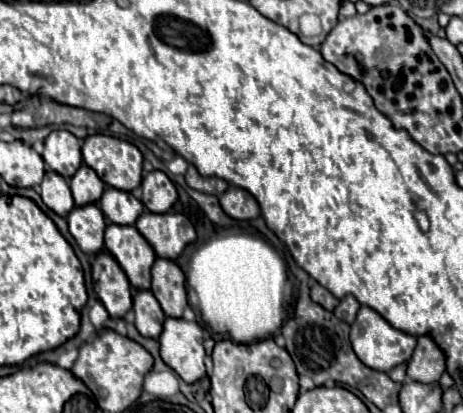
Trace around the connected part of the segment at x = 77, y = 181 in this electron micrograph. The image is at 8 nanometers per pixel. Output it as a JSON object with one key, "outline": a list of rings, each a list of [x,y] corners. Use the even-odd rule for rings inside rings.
{"outline":[[[81,165],[77,169],[77,173],[71,177],[71,193],[73,193],[73,199],[77,205],[97,203],[101,199],[103,191],[105,191],[105,183],[87,165]]]}

